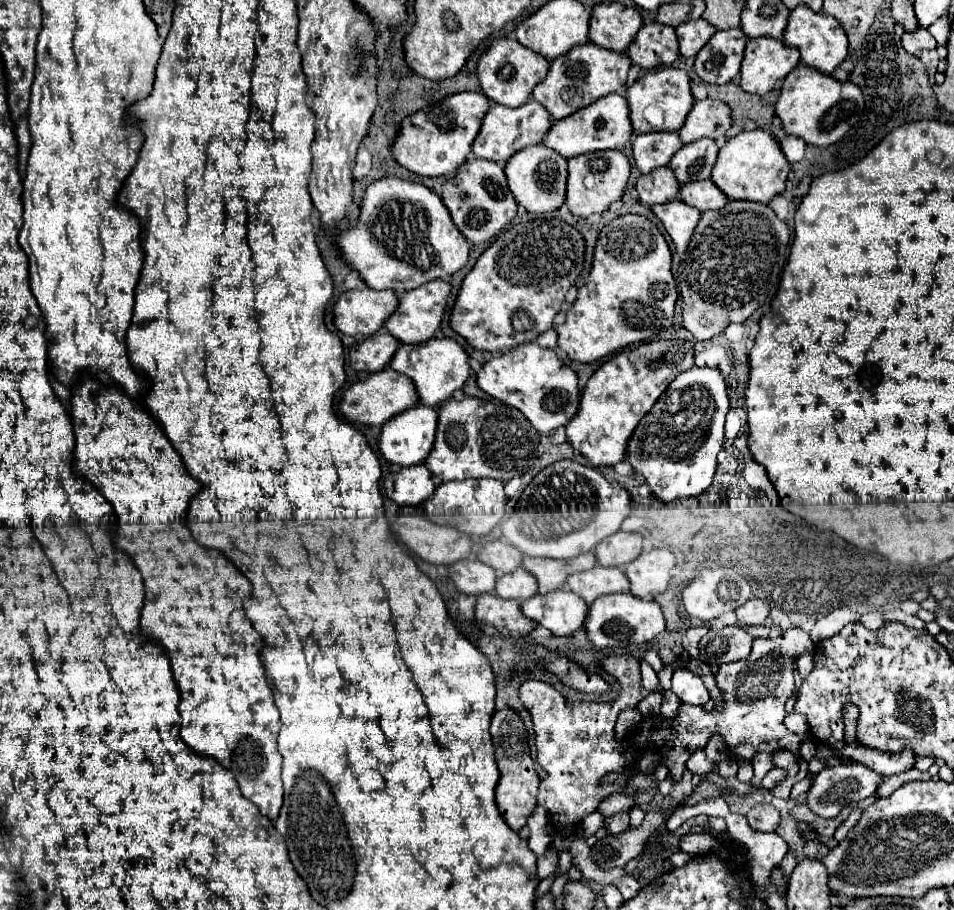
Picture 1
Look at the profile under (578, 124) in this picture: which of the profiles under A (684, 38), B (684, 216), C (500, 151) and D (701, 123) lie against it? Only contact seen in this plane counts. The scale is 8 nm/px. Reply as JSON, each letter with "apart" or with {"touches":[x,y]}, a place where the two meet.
{"A":"apart","B":"apart","C":{"touches":[547,131]},"D":"apart"}

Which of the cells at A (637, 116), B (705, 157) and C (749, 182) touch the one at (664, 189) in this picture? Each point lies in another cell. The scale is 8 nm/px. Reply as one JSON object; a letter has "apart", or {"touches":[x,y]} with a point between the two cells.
{"A":"apart","B":{"touches":[674,175]},"C":"apart"}

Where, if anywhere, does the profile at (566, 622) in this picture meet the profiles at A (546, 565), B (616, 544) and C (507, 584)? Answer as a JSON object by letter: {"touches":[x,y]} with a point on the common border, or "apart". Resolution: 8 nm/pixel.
{"A":{"touches":[550,591]},"B":"apart","C":{"touches":[529,597]}}

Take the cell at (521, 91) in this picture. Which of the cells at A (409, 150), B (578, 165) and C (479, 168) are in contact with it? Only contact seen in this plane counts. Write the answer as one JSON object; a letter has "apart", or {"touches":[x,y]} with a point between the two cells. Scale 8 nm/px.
{"A":{"touches":[486,96]},"B":"apart","C":"apart"}

